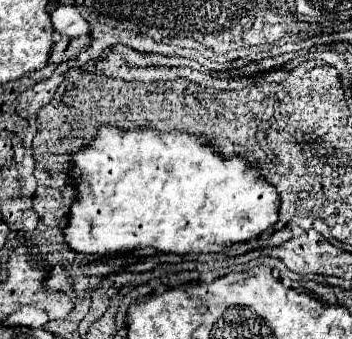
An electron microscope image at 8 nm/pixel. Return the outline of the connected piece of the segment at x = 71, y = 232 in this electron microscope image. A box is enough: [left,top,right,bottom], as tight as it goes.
[65,126,279,254]

